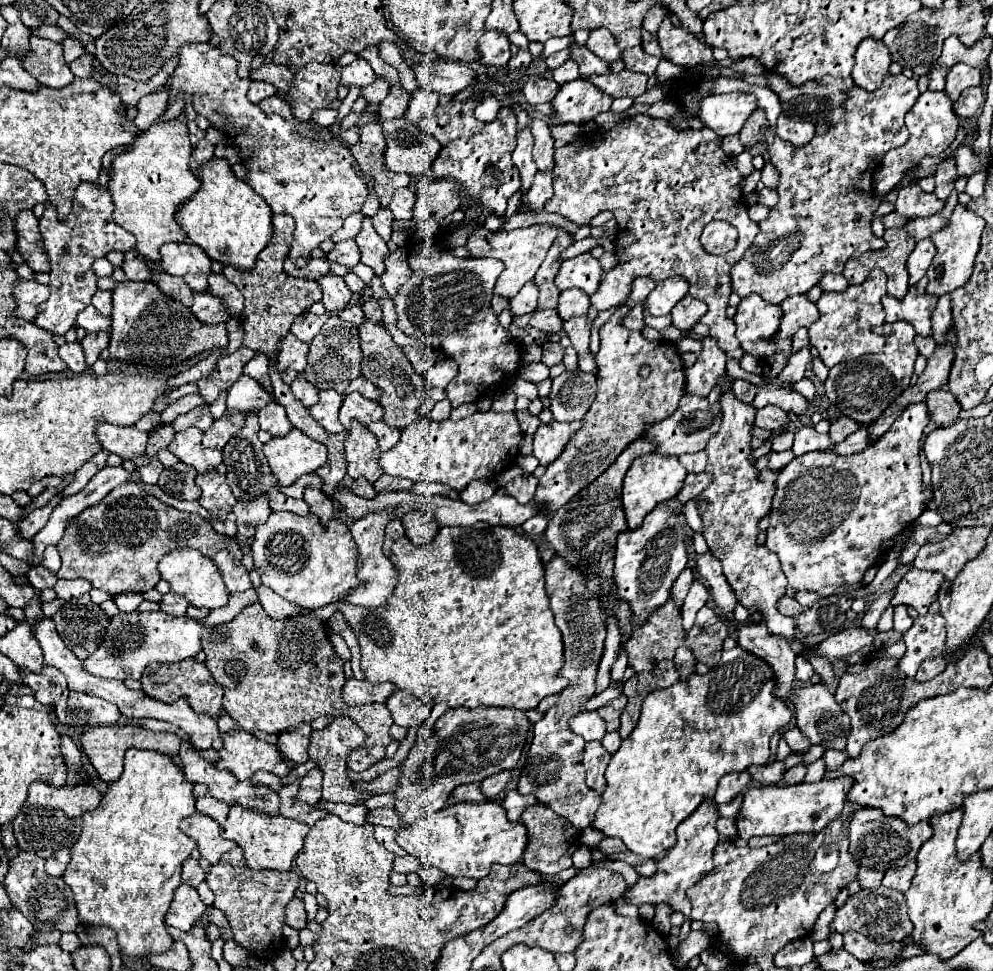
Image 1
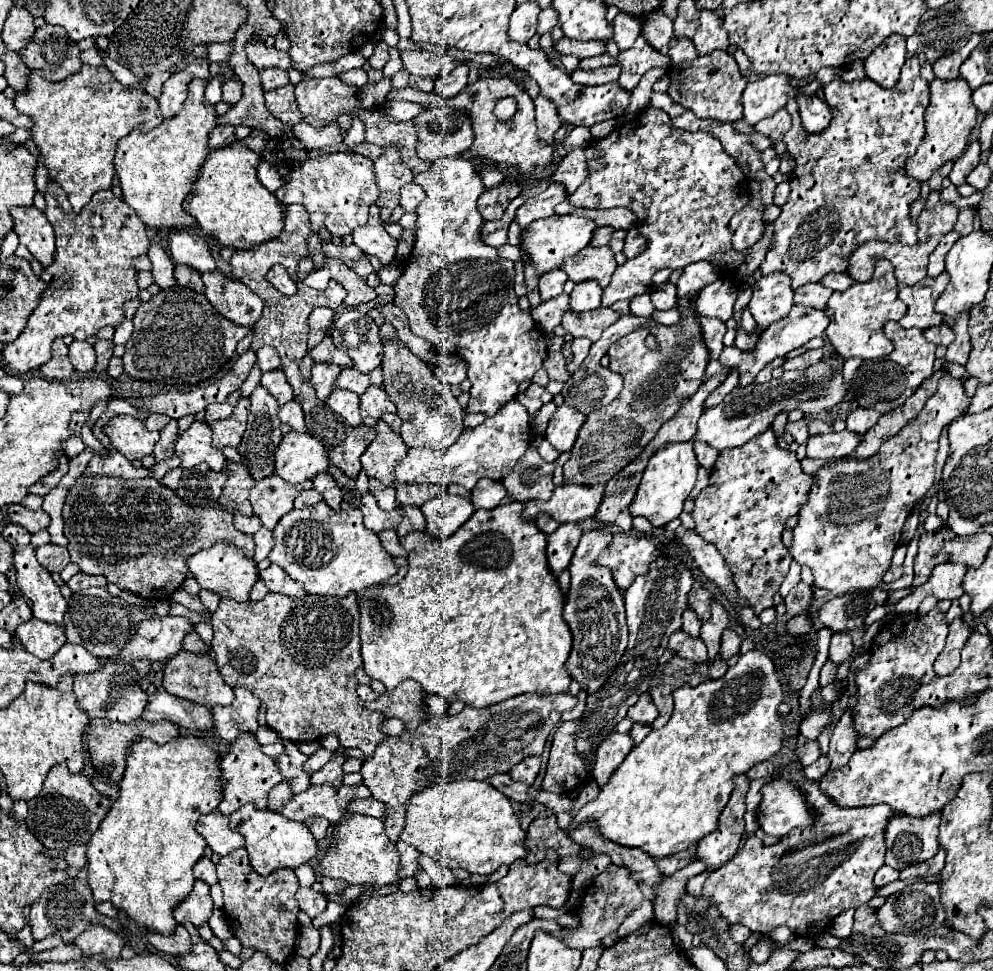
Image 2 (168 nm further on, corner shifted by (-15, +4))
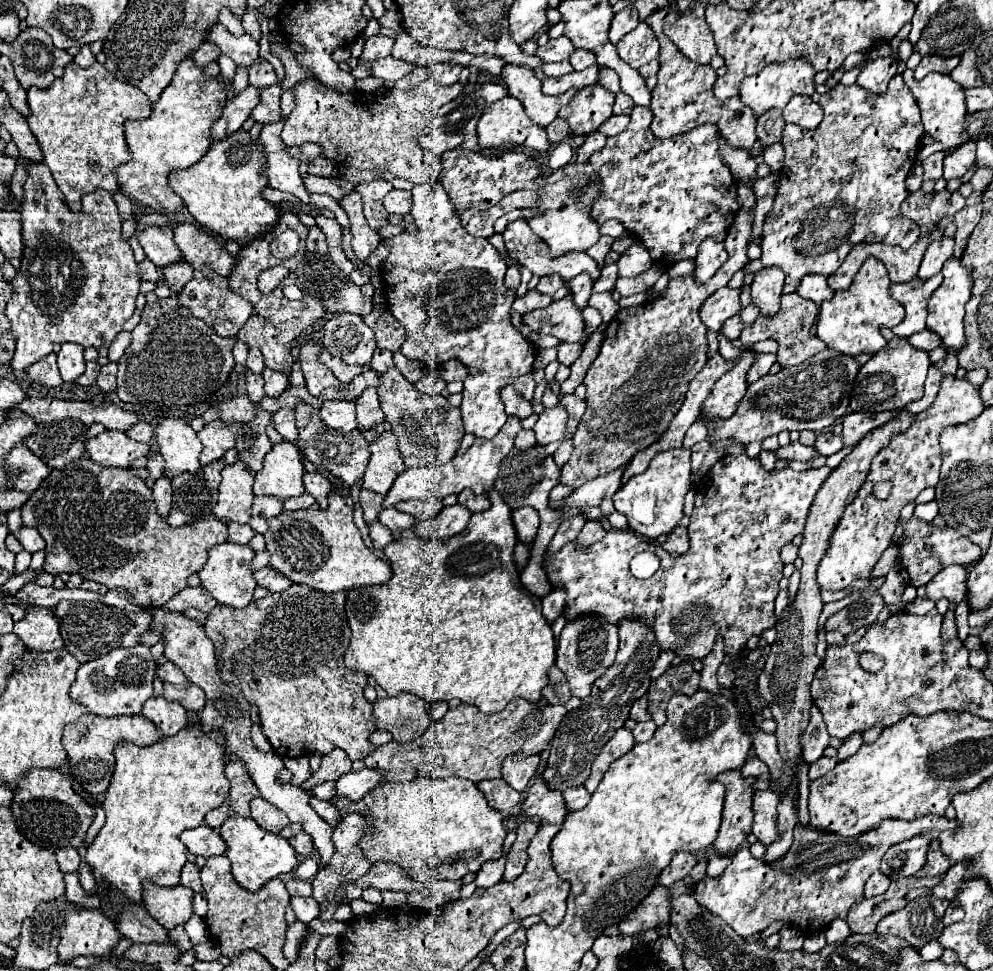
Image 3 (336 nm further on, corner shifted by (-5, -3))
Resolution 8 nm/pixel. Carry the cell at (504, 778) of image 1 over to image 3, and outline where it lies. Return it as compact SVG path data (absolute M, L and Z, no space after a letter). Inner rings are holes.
M512 754L508 756L504 762L502 762L502 778L518 792L524 792L528 788L528 782L530 778L536 774L536 768L538 768L538 762L540 762L540 756L534 754Z

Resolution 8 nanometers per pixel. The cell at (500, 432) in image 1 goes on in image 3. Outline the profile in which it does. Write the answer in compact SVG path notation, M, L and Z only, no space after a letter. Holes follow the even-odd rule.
M510 416L506 420L506 424L500 428L498 436L494 436L494 440L474 440L474 444L468 448L468 452L464 456L456 454L454 460L436 466L436 468L426 468L426 466L416 466L416 468L408 468L404 470L394 486L390 488L390 492L384 498L384 508L392 508L398 502L404 500L428 500L428 498L438 498L442 500L448 494L460 494L464 488L470 488L474 494L482 494L486 488L490 488L498 476L498 468L502 458L514 448L514 438L516 434L522 430L520 426L520 418Z

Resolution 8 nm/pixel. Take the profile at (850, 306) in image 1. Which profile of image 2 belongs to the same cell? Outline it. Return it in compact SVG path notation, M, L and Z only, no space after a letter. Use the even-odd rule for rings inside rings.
M886 259L876 263L874 277L866 283L854 283L846 291L832 293L826 315L830 317L830 325L826 329L826 337L830 339L834 351L842 359L860 357L860 359L874 359L892 353L892 341L882 333L882 327L890 319L902 319L906 313L906 305L898 299L898 281L894 277L894 269Z

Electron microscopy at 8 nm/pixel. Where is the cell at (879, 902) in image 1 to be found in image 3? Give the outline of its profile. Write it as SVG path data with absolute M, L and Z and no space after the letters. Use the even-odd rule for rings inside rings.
M920 896L908 902L902 912L886 916L880 920L878 934L894 934L914 948L922 948L930 940L938 940L944 930L942 918L950 900L940 900L934 896Z

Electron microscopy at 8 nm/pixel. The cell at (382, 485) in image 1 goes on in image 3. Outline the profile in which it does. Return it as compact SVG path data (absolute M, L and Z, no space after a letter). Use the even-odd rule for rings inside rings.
M406 500L402 504L396 504L396 510L412 514L416 518L416 522L424 522L434 518L440 510L442 510L442 502L440 500Z

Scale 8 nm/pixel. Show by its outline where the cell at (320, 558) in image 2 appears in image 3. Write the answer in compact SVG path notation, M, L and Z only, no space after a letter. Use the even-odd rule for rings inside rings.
M330 494L328 502L326 510L314 504L308 510L282 510L282 514L268 520L264 538L270 552L270 566L296 584L308 584L328 594L388 582L392 578L392 568L366 548L360 530L352 522L352 508L340 494Z

